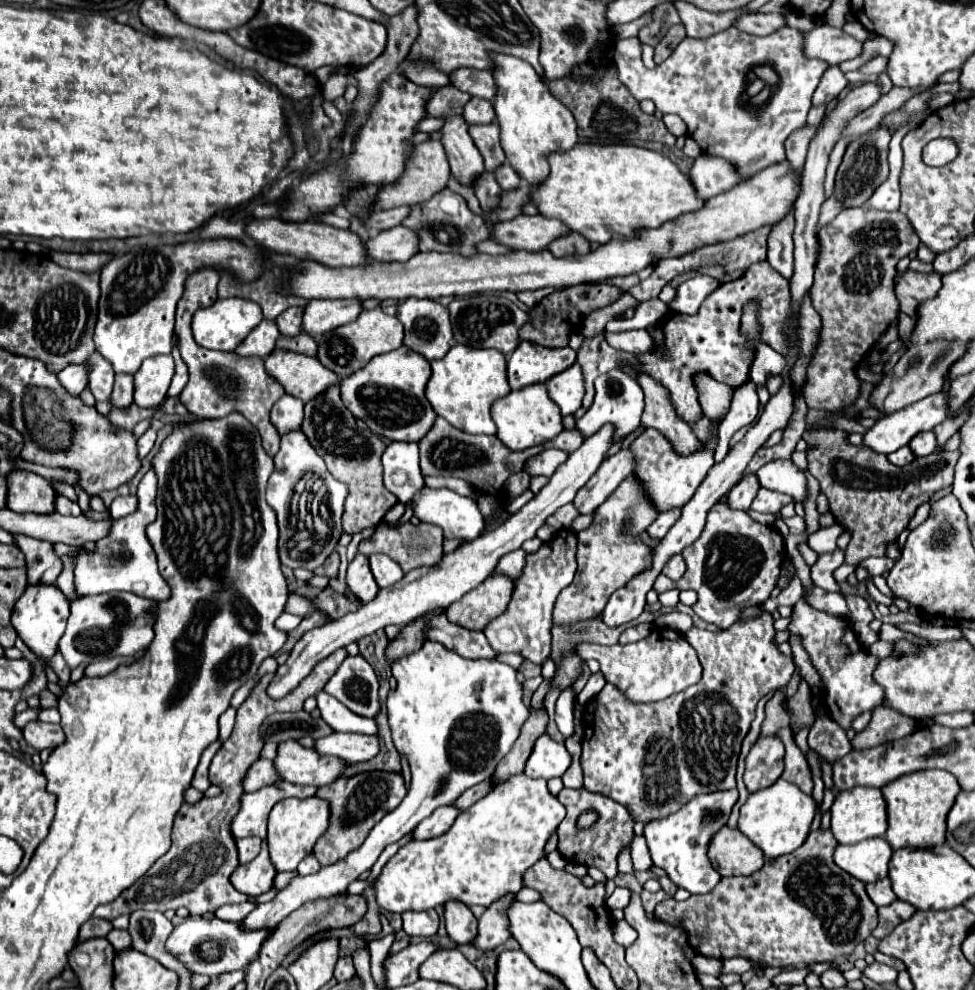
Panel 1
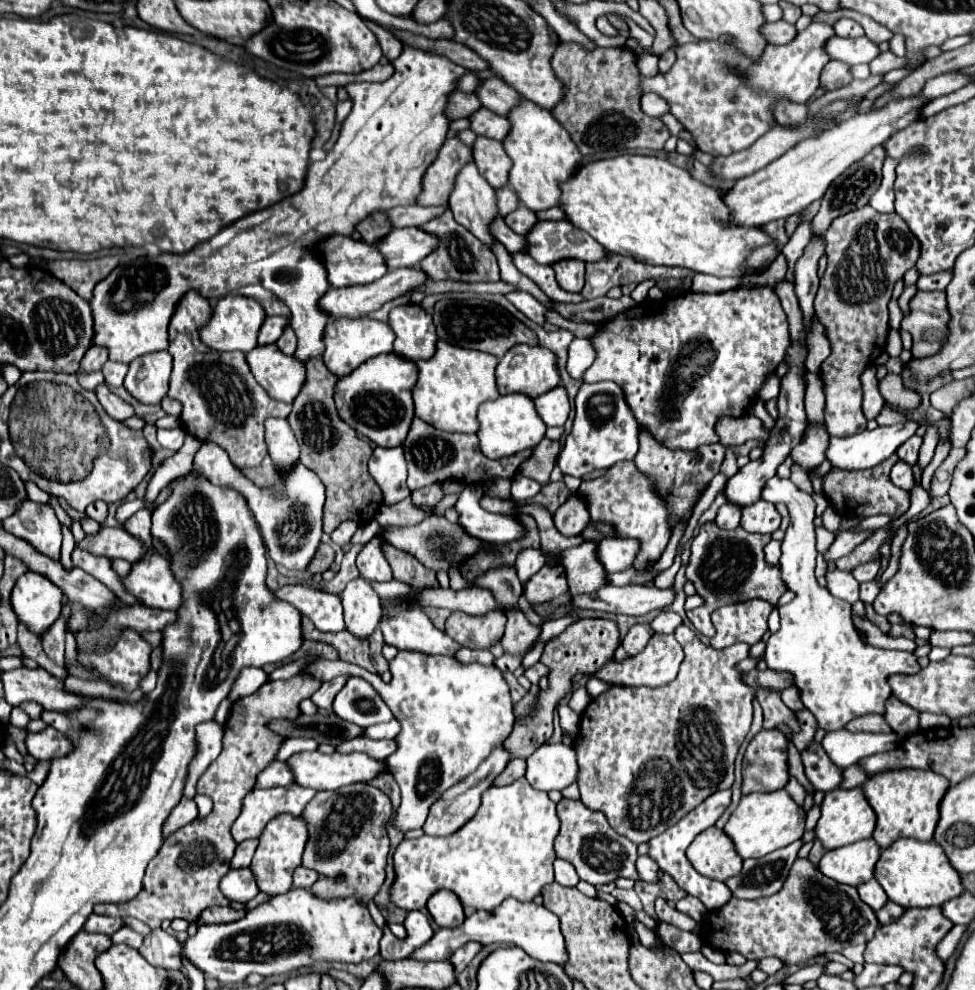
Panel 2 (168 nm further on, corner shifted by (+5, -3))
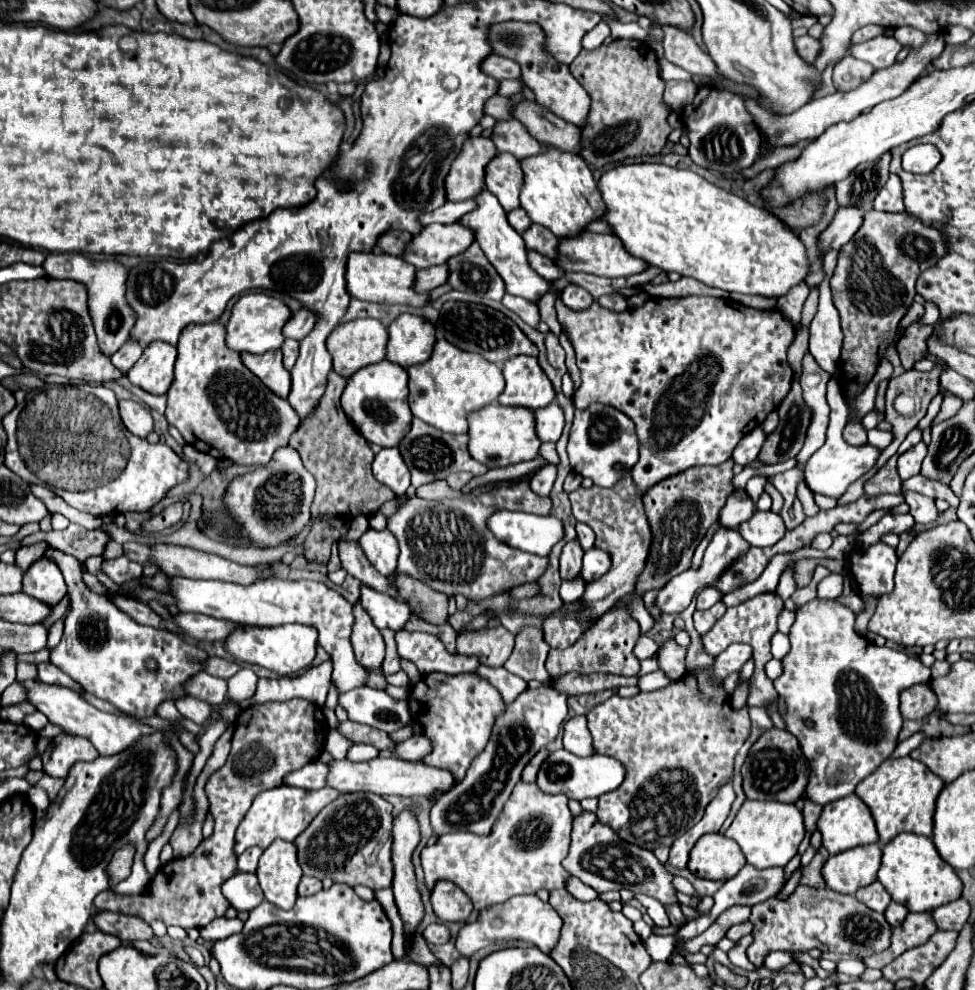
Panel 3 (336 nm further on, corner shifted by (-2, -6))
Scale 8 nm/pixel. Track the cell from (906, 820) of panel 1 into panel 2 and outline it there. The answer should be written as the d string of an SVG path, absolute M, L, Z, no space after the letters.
M899 769L899 771L885 771L877 773L877 777L867 779L861 785L863 793L867 795L875 815L877 815L877 827L873 833L873 839L881 849L893 845L901 837L913 837L919 841L931 841L933 831L937 827L939 819L939 803L949 789L949 781L933 771L921 771L921 769Z

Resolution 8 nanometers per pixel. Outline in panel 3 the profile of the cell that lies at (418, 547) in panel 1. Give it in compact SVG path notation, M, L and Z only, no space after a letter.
M404 574L396 578L396 586L398 598L408 604L412 616L418 616L434 626L448 624L448 598L444 594L430 590L426 584Z

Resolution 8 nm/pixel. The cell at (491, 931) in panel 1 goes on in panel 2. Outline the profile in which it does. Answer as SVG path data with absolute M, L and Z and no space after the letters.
M465 943L465 947L459 947L457 951L455 951L455 955L449 959L451 963L453 963L453 967L455 967L455 971L457 973L461 973L469 963L471 963L471 959L481 951L481 943Z

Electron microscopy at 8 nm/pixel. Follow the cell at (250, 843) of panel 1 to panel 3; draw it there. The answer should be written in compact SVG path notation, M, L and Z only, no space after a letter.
M248 848L238 856L238 870L240 872L256 872L258 868L258 858L260 858L262 850L260 848Z

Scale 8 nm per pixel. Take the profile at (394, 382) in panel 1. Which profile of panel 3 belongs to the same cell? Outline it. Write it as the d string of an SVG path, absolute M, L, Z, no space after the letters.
M388 360L358 370L346 380L346 388L342 394L342 410L368 442L382 448L398 446L400 438L404 438L404 434L410 430L412 422L412 412L408 408L406 370Z

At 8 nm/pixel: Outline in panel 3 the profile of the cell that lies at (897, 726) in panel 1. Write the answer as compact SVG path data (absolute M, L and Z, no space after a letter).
M930 682L910 686L900 694L900 710L906 720L922 720L936 710L936 694Z

